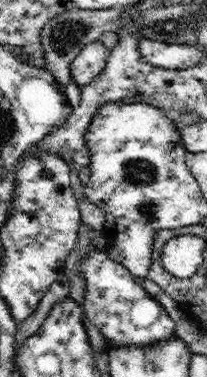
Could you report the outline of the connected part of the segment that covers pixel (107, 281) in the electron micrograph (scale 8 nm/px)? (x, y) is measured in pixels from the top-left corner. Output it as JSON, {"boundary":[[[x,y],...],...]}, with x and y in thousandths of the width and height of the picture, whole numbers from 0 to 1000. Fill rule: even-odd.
{"boundary":[[[440,663],[396,692],[391,724],[420,745],[401,820],[449,865],[478,865],[522,912],[541,918],[676,918],[720,923],[778,902],[826,902],[845,886],[845,854],[686,753],[599,711],[527,684],[517,668]]]}

